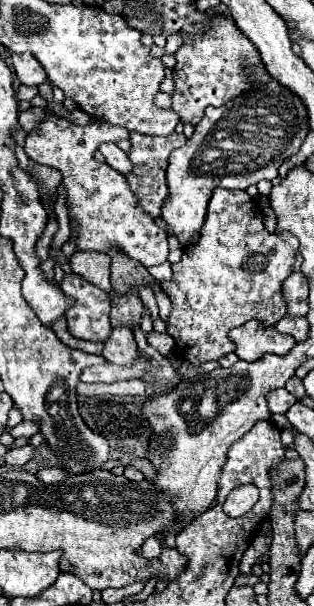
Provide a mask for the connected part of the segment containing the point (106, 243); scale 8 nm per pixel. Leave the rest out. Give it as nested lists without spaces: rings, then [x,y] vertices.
[[[50,116],[40,122],[24,142],[24,150],[30,160],[46,164],[62,174],[62,186],[66,192],[66,208],[70,214],[72,238],[76,238],[76,248],[86,252],[110,254],[112,250],[126,254],[128,258],[150,268],[162,264],[168,258],[168,236],[162,228],[154,224],[148,212],[138,204],[138,198],[130,190],[126,176],[116,172],[112,166],[102,164],[94,158],[98,150],[96,130],[118,128],[110,124],[88,124],[76,126],[66,118]]]

